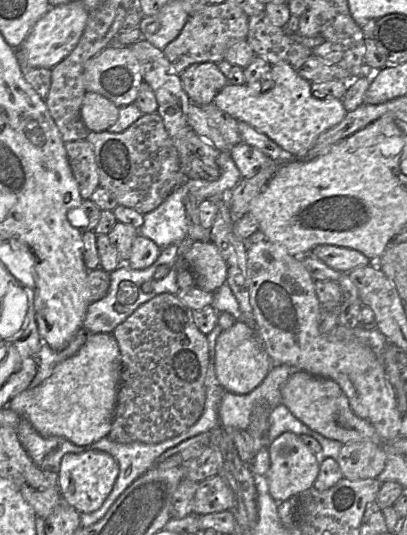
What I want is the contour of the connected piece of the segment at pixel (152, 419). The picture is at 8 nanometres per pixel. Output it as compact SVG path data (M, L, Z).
M161 293L140 305L112 332L121 357L120 384L108 438L119 444L158 444L175 438L200 418L206 401L205 377L209 365L207 336L196 326L193 311L171 293Z

